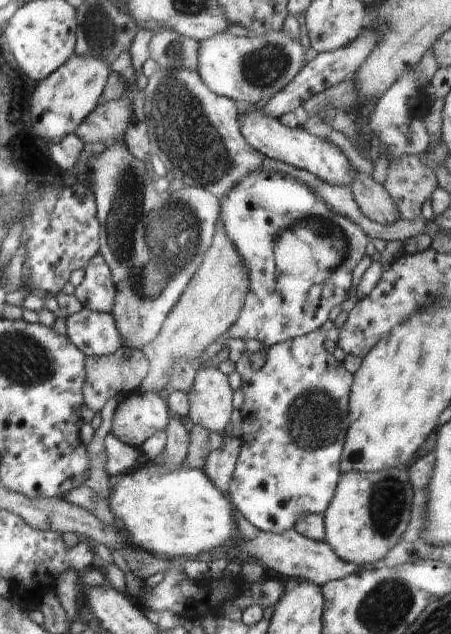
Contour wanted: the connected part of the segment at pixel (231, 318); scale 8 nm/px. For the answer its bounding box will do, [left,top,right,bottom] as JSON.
[141,218,249,392]

